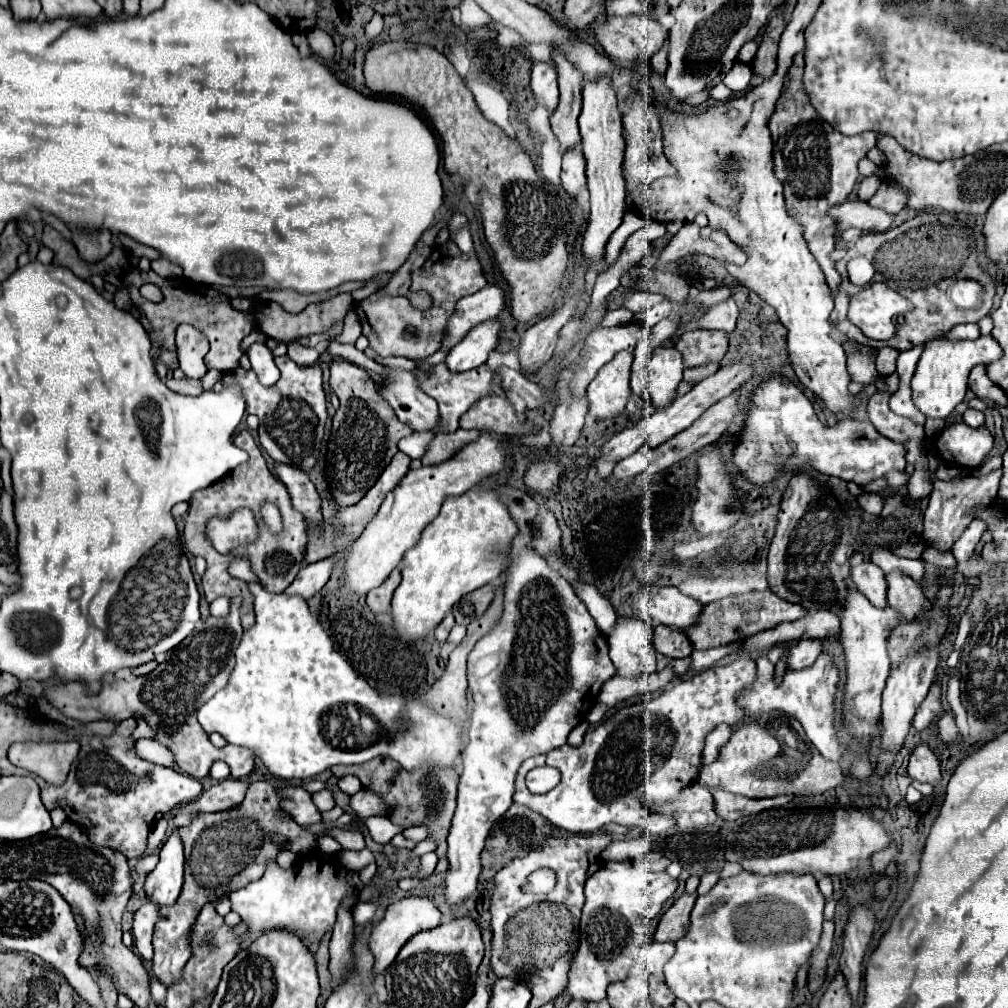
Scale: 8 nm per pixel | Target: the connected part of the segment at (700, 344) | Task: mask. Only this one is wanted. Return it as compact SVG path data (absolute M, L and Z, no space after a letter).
M686 330L680 336L672 336L672 342L686 366L720 362L728 350L728 334L724 330Z

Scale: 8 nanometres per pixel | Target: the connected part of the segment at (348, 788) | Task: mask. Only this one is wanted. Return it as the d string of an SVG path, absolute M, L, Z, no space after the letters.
M342 776L342 778L338 780L338 786L340 786L340 790L346 792L348 796L356 794L356 792L362 788L362 784L360 784L360 780L358 780L356 776Z

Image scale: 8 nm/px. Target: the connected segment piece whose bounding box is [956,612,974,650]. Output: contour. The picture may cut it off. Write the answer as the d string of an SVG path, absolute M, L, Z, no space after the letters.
M964 612L962 618L960 618L960 624L958 624L958 636L956 636L956 650L960 650L964 646L964 640L966 636L970 634L970 628L972 628L972 618L974 614L972 612Z

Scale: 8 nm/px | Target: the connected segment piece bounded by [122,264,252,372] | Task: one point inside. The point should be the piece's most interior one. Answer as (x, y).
(204, 308)

